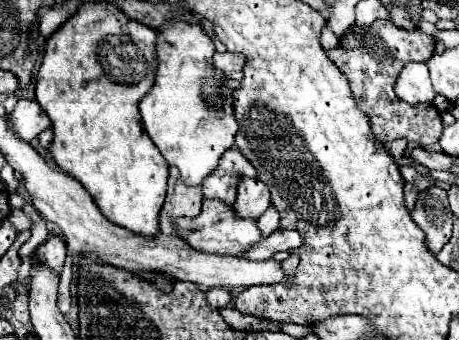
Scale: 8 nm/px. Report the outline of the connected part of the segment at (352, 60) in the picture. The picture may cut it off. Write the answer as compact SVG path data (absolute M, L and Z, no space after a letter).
M378 19L368 27L350 27L350 31L342 37L340 45L328 51L330 61L348 77L352 95L358 103L358 109L370 117L374 135L382 143L390 143L394 139L416 141L418 145L438 143L442 133L442 119L438 109L432 103L408 105L398 99L394 91L396 77L402 67L412 61L428 61L434 53L434 37L414 29L406 31L404 27L394 27L392 21Z

